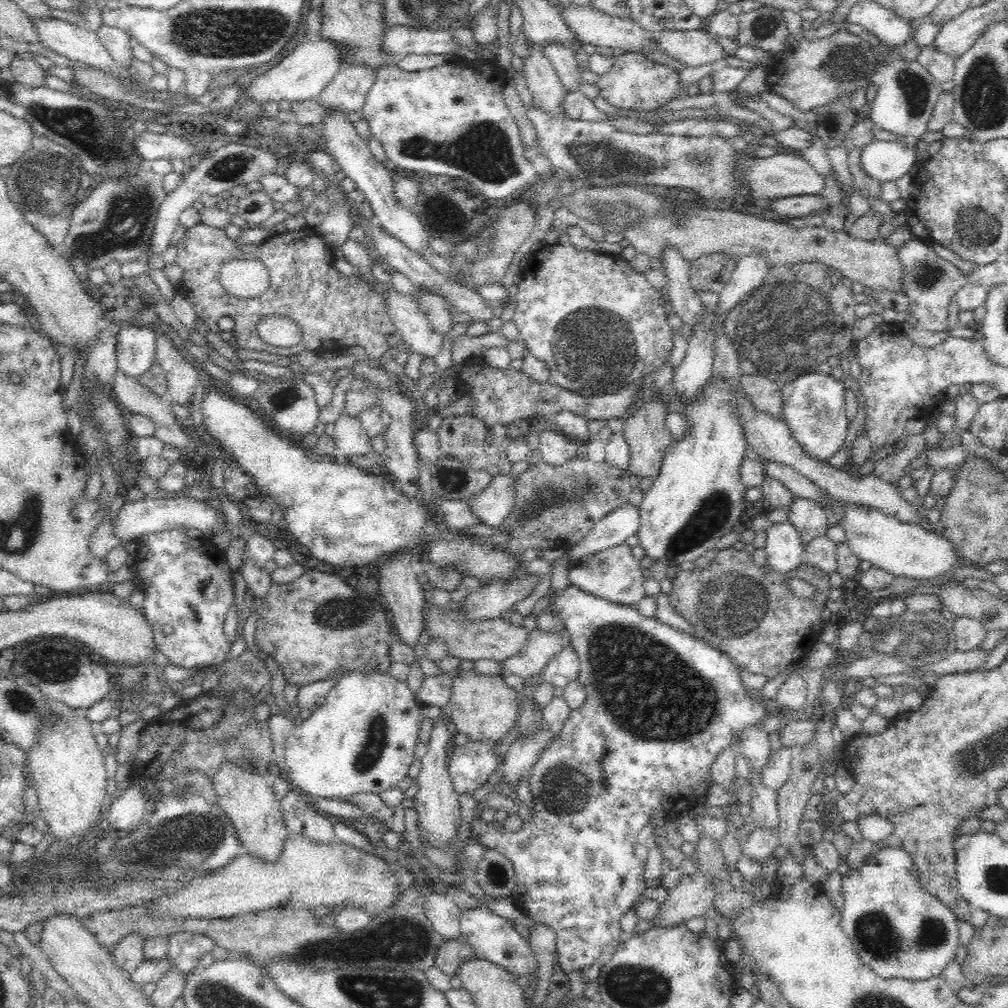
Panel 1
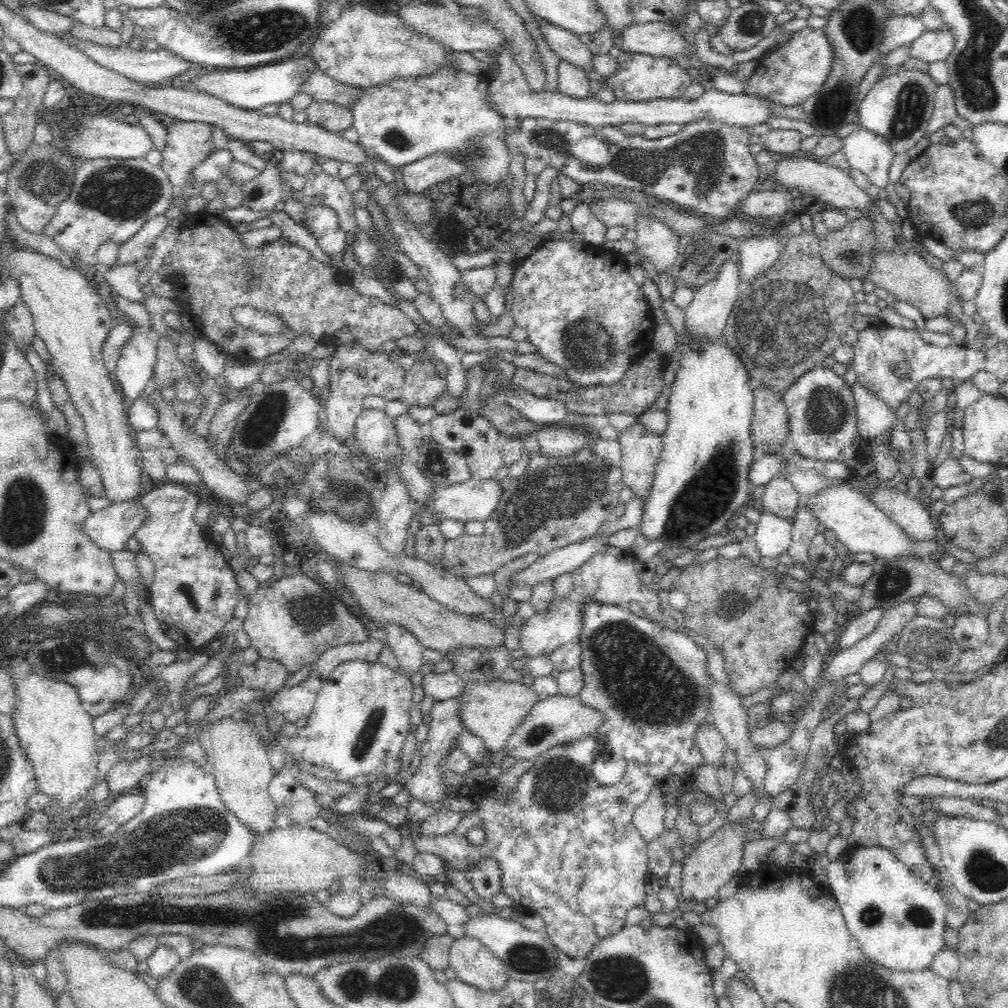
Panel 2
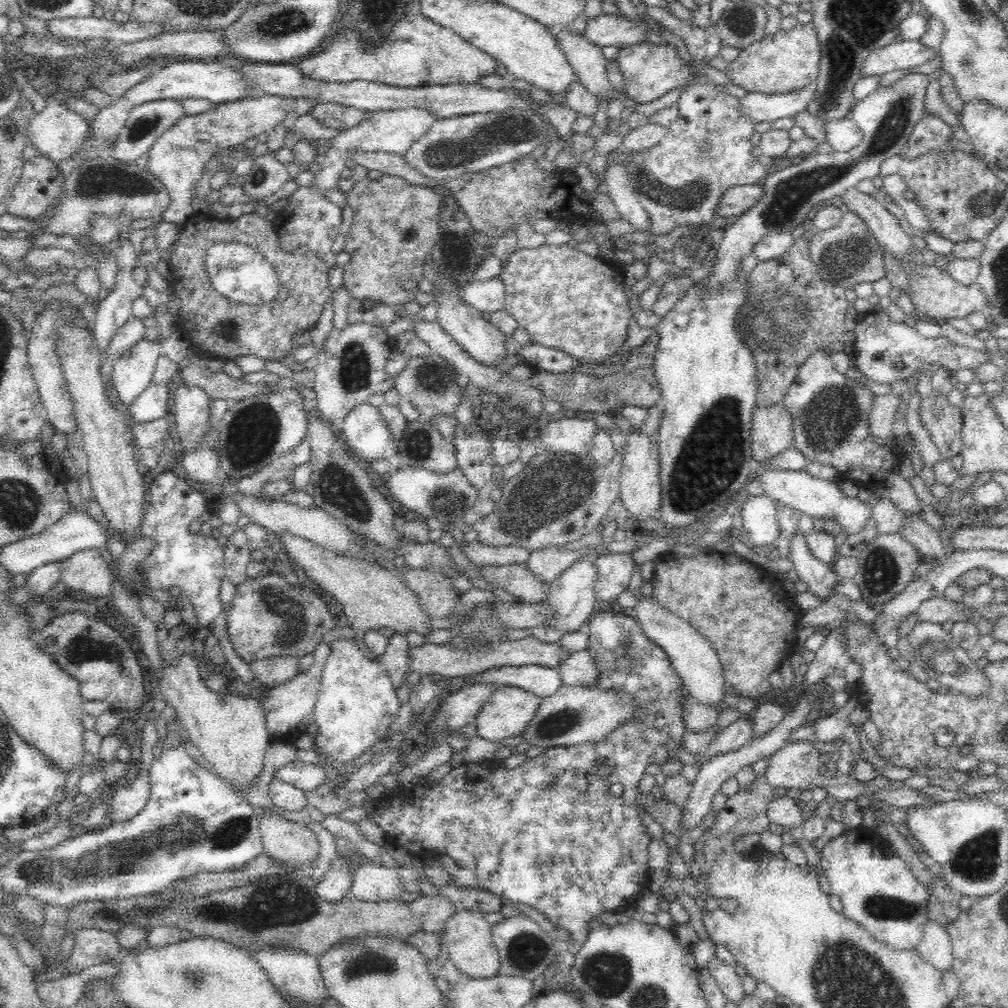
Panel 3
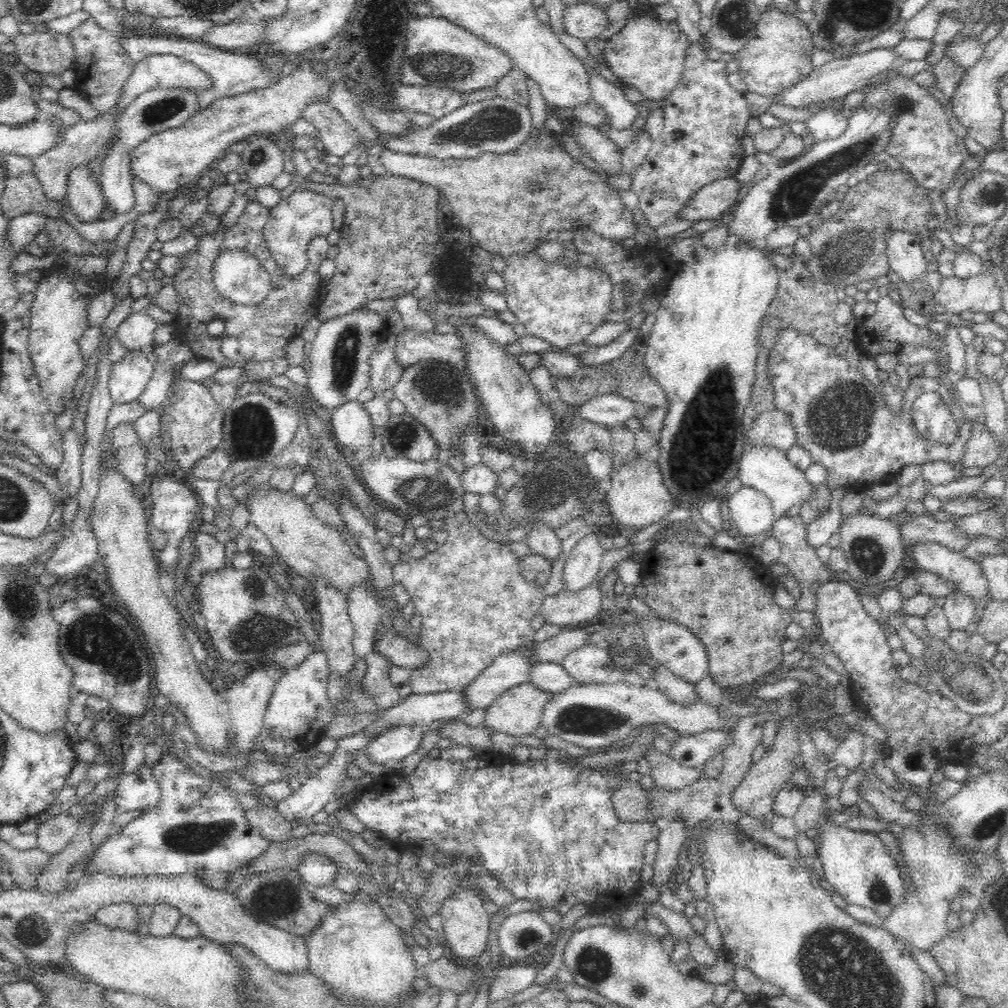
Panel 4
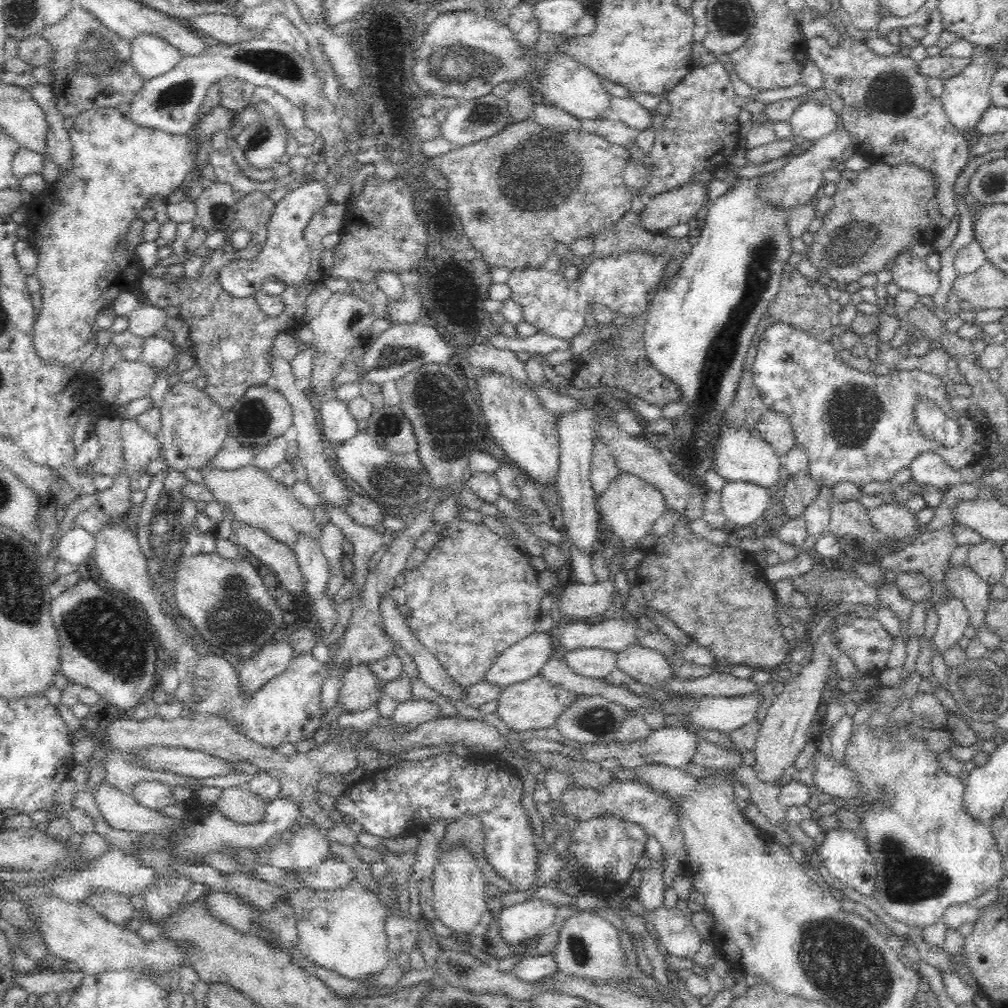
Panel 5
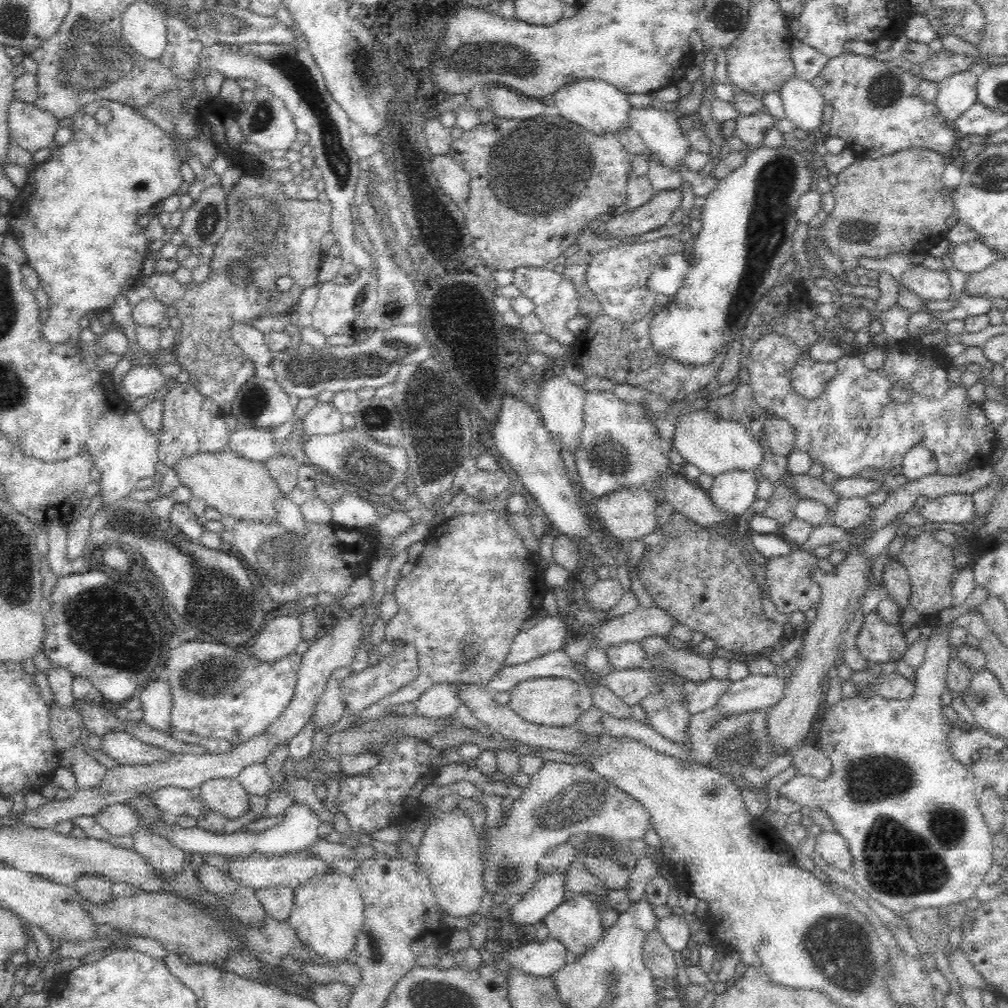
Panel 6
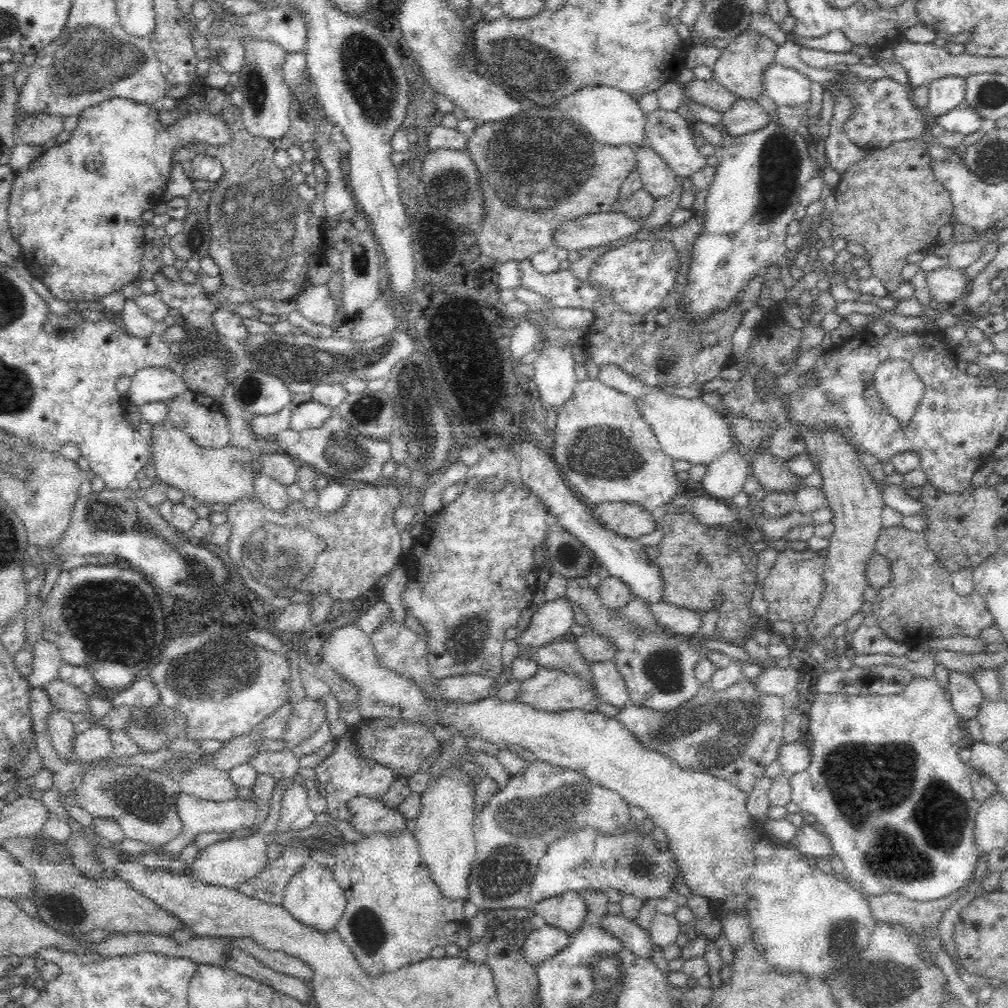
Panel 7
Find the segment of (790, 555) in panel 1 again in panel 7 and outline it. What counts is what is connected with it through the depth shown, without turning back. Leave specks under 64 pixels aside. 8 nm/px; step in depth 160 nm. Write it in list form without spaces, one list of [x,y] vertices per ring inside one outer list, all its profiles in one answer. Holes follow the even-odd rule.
[[[734,447],[716,456],[715,459],[709,464],[699,487],[704,488],[708,496],[730,502],[743,490],[748,478],[748,462],[739,449]]]

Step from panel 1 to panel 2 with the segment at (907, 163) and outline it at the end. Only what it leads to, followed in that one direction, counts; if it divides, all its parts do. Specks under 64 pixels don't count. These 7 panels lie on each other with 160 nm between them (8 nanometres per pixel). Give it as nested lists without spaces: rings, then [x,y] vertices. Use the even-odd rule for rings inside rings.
[[[864,127],[856,128],[852,134],[841,138],[840,152],[844,153],[851,168],[866,175],[872,192],[886,189],[890,183],[889,168],[896,154],[881,136]]]

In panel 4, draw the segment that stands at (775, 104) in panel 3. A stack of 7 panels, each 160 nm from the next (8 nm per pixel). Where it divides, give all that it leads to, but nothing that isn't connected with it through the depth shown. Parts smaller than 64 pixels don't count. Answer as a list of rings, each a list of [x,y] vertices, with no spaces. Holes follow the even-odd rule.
[[[889,47],[874,48],[870,51],[859,54],[852,54],[848,57],[832,59],[821,66],[813,69],[813,71],[804,79],[794,86],[788,88],[780,94],[776,95],[774,102],[786,105],[792,108],[802,108],[802,106],[810,106],[818,102],[826,102],[828,99],[843,97],[849,92],[856,92],[865,85],[874,75],[884,72],[890,67],[896,67],[901,64],[901,58],[893,53]]]

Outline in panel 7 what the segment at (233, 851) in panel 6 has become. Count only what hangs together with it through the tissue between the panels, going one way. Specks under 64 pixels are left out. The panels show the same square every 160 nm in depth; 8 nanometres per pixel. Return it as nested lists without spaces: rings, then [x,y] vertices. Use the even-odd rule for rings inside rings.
[[[295,781],[290,783],[288,790],[283,795],[280,820],[278,820],[276,829],[273,832],[304,830],[314,822],[316,822],[315,814],[309,808],[306,788]]]

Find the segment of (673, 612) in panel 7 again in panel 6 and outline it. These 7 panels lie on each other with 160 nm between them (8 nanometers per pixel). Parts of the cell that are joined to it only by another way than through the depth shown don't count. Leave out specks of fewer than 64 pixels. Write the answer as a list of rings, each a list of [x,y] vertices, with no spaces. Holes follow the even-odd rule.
[[[652,604],[648,608],[639,605],[636,610],[604,624],[596,636],[596,644],[602,648],[626,641],[637,642],[650,635],[668,636],[678,623],[674,615],[658,605]]]

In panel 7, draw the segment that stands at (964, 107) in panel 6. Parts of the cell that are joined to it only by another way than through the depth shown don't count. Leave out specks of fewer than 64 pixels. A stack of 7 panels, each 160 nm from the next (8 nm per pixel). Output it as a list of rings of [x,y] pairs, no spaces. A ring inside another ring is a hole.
[[[958,76],[940,77],[928,84],[928,104],[923,112],[931,118],[943,115],[964,102],[965,82]]]

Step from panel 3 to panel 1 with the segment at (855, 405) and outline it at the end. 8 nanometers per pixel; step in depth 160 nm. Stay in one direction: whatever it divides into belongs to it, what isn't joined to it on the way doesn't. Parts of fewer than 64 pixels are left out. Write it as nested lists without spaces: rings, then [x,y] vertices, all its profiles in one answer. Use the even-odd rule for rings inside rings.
[[[817,370],[795,378],[781,389],[783,420],[788,425],[793,439],[812,458],[827,460],[844,446],[848,430],[844,388],[842,380],[836,380],[832,375],[824,375]]]

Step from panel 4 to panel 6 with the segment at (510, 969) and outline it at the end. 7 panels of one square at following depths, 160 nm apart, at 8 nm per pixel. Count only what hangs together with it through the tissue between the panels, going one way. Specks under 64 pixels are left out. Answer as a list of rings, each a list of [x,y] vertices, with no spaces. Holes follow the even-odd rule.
[[[549,935],[544,942],[526,942],[505,953],[512,966],[532,976],[548,977],[567,959],[569,951],[556,937]]]

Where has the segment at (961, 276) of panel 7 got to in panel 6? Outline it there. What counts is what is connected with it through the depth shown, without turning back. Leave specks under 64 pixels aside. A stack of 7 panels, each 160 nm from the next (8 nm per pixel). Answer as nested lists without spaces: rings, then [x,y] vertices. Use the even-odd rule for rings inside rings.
[[[920,265],[910,267],[899,282],[922,300],[946,302],[952,294],[952,284],[944,270],[930,270]]]

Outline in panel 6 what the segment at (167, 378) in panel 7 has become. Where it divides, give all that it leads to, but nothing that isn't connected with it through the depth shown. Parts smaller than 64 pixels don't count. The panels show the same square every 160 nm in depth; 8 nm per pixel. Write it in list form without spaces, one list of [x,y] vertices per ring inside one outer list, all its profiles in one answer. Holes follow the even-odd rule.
[[[134,363],[130,370],[122,376],[120,384],[126,393],[134,398],[152,397],[158,390],[162,390],[166,386],[166,378],[158,366]]]

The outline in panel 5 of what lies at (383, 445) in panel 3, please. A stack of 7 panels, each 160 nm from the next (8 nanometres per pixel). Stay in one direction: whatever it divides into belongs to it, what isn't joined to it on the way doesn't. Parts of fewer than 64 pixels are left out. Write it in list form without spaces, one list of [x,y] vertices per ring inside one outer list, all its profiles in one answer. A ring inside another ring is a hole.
[[[335,397],[320,403],[317,426],[323,440],[331,443],[346,440],[358,433],[358,421],[348,412],[347,403]]]

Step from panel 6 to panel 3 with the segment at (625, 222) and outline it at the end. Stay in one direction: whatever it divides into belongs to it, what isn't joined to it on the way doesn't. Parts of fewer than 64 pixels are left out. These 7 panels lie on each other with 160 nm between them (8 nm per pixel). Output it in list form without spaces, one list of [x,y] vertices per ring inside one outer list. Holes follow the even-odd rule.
[[[748,184],[744,186],[732,186],[726,192],[722,192],[718,208],[716,208],[716,217],[733,219],[740,215],[754,202],[762,196],[762,186],[760,184]]]

